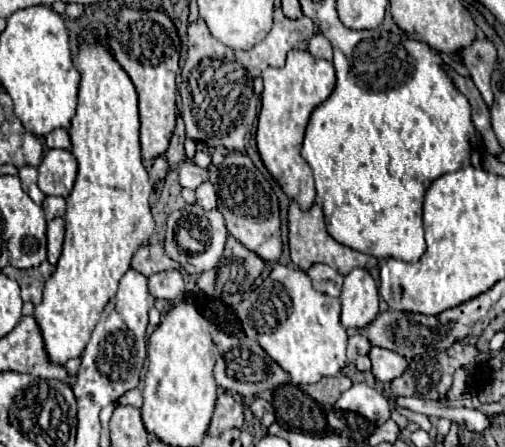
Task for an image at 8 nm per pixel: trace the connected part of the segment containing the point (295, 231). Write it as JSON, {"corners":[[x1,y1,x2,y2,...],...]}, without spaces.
{"corners":[[294,200,290,202,290,208,288,208,288,248,290,248,290,258,292,258,292,262,294,262,300,270,308,270,312,264,324,262,324,264,336,268,340,274,346,276,352,268,372,268,372,266,376,266,376,258,374,258,374,256,362,254,362,252,356,252,356,250,352,250,352,248,348,248,348,246,338,244,338,242,326,232,322,208,320,208,318,204,314,204,308,212,302,212]]}

